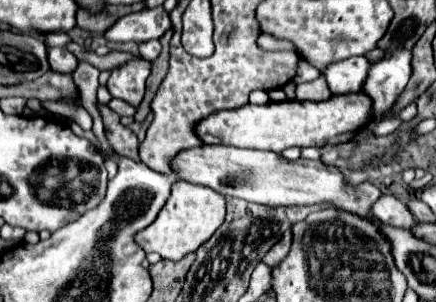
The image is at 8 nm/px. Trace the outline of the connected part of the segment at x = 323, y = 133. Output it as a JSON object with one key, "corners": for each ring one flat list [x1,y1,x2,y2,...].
{"corners":[[332,95,326,101,280,101,266,105,246,103,238,109,216,111,206,119,198,121,194,131,198,139,206,145,222,143,242,149,270,149,284,151,288,147,324,147,334,143,348,141,362,125,372,119,372,103,368,95]]}

